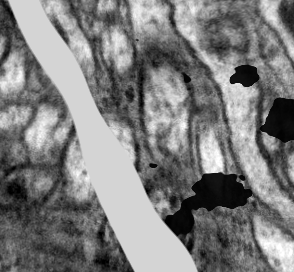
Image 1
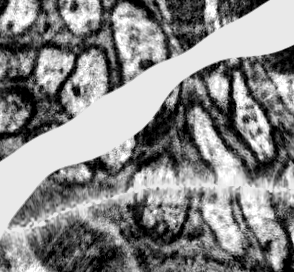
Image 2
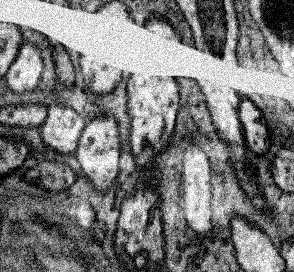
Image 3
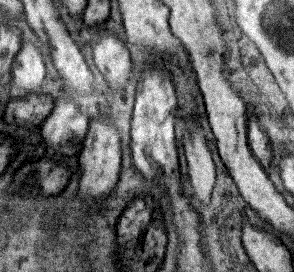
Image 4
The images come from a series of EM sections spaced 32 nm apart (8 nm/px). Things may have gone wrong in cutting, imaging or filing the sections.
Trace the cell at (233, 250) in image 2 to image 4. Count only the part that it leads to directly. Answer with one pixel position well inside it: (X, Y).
(201, 169)

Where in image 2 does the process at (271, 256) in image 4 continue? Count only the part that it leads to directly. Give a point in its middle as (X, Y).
(256, 200)

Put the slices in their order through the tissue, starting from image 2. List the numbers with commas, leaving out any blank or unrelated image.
2, 3, 1, 4

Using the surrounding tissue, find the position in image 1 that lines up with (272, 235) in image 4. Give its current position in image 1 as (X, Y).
(282, 230)

